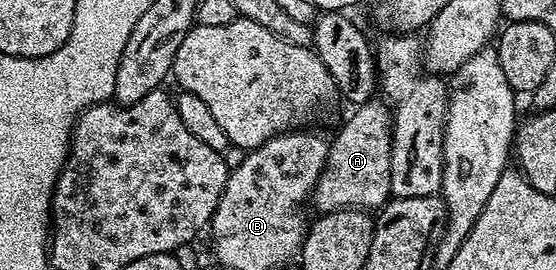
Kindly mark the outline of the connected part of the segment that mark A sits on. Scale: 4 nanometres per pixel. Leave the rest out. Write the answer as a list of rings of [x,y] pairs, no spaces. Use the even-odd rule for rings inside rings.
[[[372,99],[356,106],[354,113],[342,123],[341,130],[332,134],[327,163],[311,198],[318,214],[333,213],[336,209],[377,211],[390,200],[393,110],[381,101]]]

